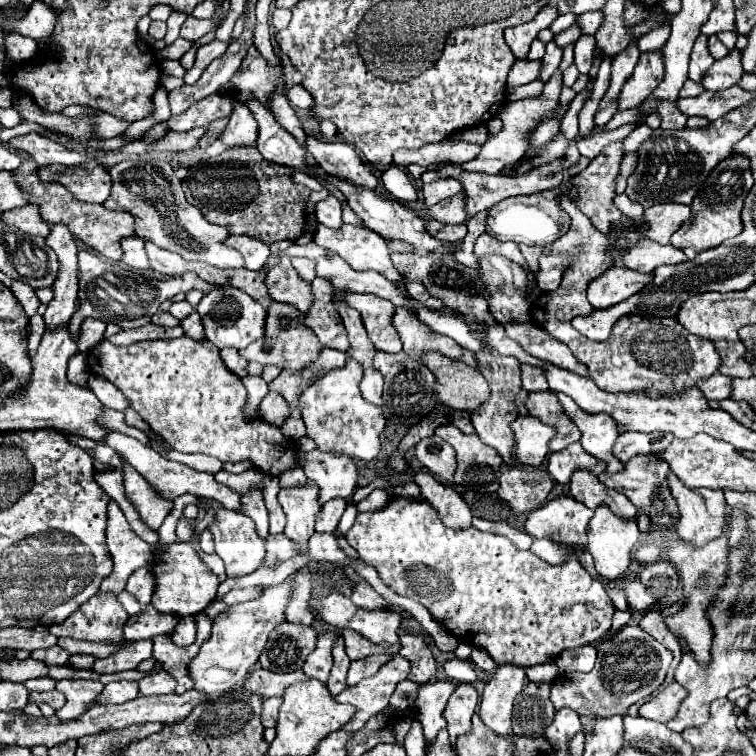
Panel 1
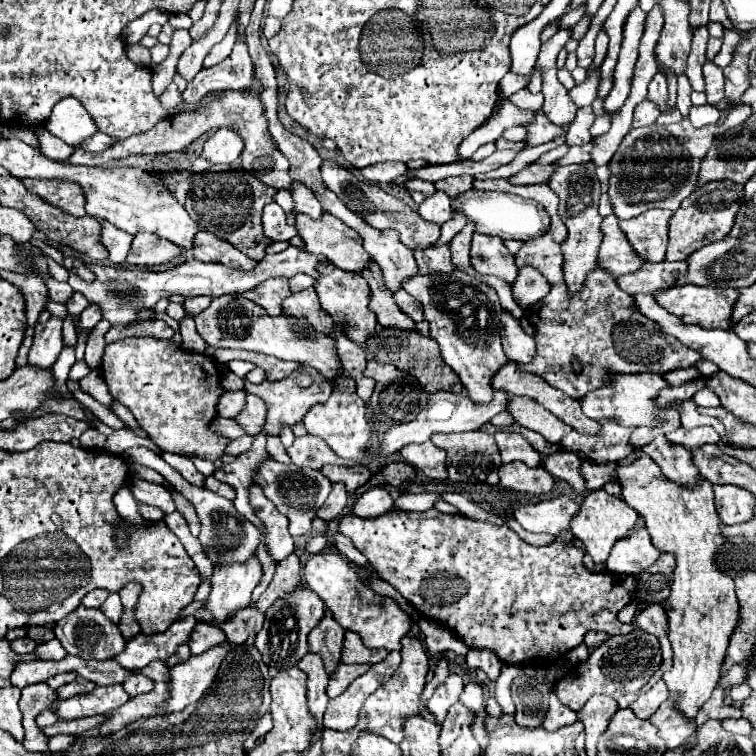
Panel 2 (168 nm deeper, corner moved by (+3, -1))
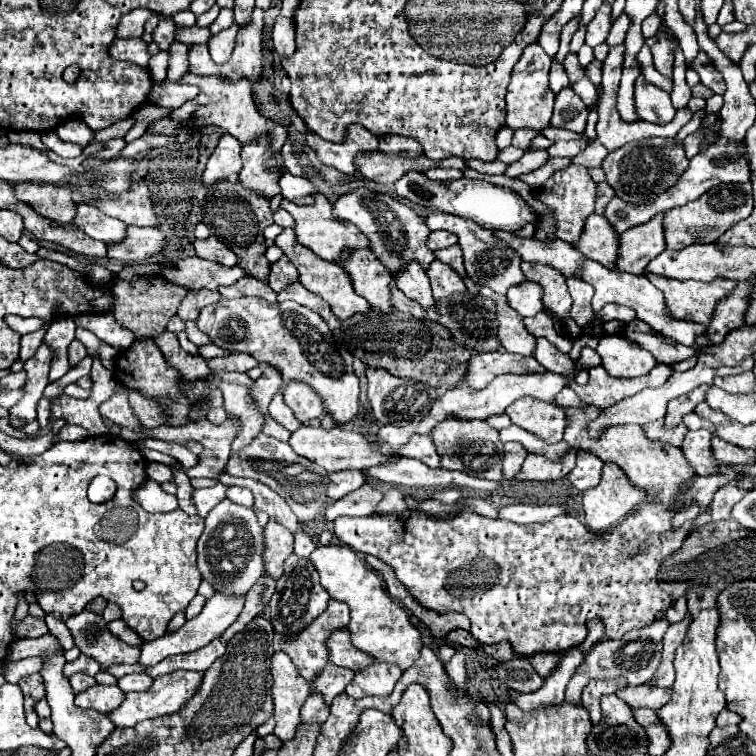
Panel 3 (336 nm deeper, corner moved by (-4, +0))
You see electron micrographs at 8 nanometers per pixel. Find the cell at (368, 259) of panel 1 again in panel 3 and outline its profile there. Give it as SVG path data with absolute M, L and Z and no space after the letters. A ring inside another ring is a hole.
M315 194L315 202L311 206L309 204L299 206L299 204L283 200L281 208L287 210L295 220L293 230L295 230L297 242L301 242L305 248L315 252L323 260L329 260L329 262L333 260L335 262L335 260L347 256L347 248L351 248L351 246L367 246L367 240L363 238L363 234L359 234L359 230L355 226L351 226L349 222L339 222L331 214L331 204L323 194Z

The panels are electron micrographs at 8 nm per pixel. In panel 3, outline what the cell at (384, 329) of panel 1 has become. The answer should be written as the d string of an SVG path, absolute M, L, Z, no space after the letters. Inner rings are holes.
M285 228L285 230L275 238L275 244L285 252L285 256L287 256L287 258L295 264L295 268L299 270L299 282L301 282L307 290L311 290L311 292L319 294L323 300L327 300L329 306L331 306L331 310L333 310L333 314L335 314L337 318L343 320L343 318L349 318L349 316L353 316L353 314L357 314L357 312L369 312L369 310L371 310L371 306L365 302L365 298L361 298L359 294L355 294L355 290L353 290L351 280L347 278L347 274L343 274L343 270L339 270L339 266L337 266L335 262L323 262L319 256L311 254L311 250L299 246L299 242L295 240L295 234L293 234L291 228Z

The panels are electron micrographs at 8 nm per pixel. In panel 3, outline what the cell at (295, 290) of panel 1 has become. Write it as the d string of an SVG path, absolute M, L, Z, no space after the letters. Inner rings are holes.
M245 276L241 280L237 280L235 284L231 286L219 286L217 292L223 296L223 298L241 298L241 296L257 296L257 298L263 298L271 304L277 302L277 294L269 288L267 282L263 280L257 280L257 278L251 278L251 276Z

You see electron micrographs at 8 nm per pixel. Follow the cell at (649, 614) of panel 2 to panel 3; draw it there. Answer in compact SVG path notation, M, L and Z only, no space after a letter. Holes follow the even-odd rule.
M681 596L679 600L675 600L671 604L671 608L665 612L665 616L669 618L669 622L677 622L677 620L681 620L685 616L685 612L687 612L687 598Z

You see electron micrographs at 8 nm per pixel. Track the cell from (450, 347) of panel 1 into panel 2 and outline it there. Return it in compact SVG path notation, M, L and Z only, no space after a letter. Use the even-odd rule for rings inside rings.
M374 263L374 267L368 267L368 271L362 273L362 277L368 281L368 285L372 289L372 303L370 303L370 307L376 313L378 323L382 327L396 327L400 331L416 331L414 319L410 319L396 305L394 293L386 287L380 267L376 267L376 263Z

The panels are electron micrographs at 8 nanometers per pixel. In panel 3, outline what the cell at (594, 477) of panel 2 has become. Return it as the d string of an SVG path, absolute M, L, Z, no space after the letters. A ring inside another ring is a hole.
M581 450L579 458L577 458L577 466L567 474L567 478L575 488L587 490L587 488L595 486L595 482L599 482L601 468L603 468L603 462L599 462L599 458L595 454Z

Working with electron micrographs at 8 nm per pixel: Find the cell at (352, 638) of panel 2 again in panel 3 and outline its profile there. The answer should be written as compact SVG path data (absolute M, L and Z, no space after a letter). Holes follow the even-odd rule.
M339 628L335 630L329 638L327 638L327 648L329 648L329 662L335 666L345 666L349 670L363 670L365 666L371 664L371 656L357 650L351 644L351 638L347 634L347 628Z

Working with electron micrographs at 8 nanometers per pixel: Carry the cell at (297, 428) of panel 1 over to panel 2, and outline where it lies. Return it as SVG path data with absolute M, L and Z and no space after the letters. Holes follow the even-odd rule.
M311 367L298 369L291 373L290 377L280 379L280 381L264 381L260 385L252 385L252 383L244 385L244 389L248 393L258 395L268 405L268 417L266 417L266 425L264 425L266 435L280 435L284 425L294 427L296 423L300 423L302 417L308 413L308 409L312 405L328 401L330 393L332 393L332 387L334 387L332 381L328 381L326 377L323 377L317 370Z

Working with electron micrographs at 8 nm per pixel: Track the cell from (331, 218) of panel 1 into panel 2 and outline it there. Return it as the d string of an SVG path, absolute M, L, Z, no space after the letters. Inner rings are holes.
M296 183L296 187L292 187L292 195L294 195L294 201L296 201L296 211L306 213L312 219L320 219L322 217L324 211L322 211L320 201L316 201L314 191L310 191L308 187Z

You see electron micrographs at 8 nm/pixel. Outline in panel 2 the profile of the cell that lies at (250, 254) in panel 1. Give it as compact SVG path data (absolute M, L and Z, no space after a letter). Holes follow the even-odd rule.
M200 231L196 235L192 255L200 261L214 261L214 263L222 263L222 265L234 267L234 269L252 269L258 265L256 259L250 259L238 247L234 247L232 243L216 237L216 235L210 235L208 231Z

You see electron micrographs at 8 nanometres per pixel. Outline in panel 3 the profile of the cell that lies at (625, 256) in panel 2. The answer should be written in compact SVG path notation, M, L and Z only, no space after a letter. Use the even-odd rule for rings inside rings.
M591 214L583 226L579 240L575 242L575 250L615 270L617 268L615 266L615 246L617 244L619 244L619 236L615 234L615 230L611 230L611 224L603 216Z

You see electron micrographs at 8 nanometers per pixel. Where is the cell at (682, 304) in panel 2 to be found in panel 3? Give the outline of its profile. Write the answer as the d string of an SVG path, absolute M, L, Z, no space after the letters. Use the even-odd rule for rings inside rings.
M645 274L663 294L665 306L675 320L707 324L715 302L729 294L737 282L727 278L717 278L713 282L695 282L695 280L671 280L657 274Z

